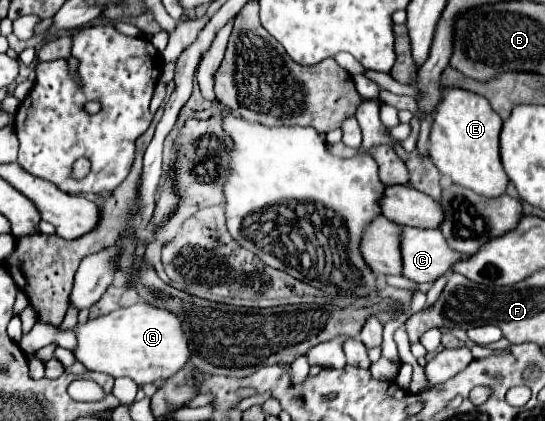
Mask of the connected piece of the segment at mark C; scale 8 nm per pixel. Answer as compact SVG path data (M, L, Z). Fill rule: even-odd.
M404 227L400 235L402 277L414 283L432 283L450 271L450 265L462 257L454 253L438 229Z

